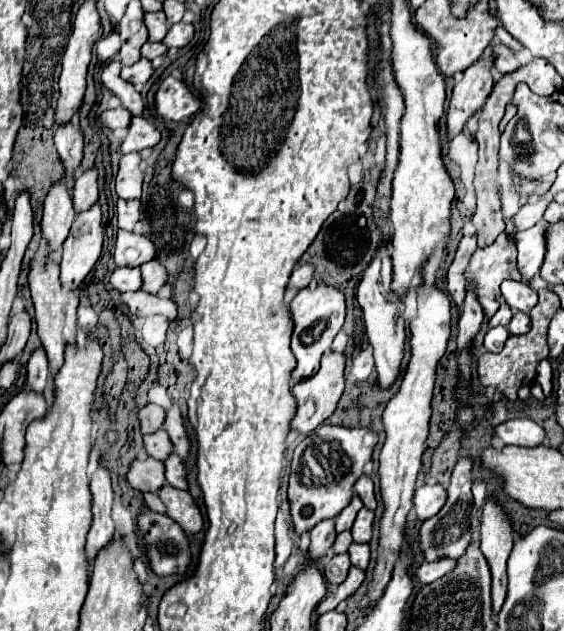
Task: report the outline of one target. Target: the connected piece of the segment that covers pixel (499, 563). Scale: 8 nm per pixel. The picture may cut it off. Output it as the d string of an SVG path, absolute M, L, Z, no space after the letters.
M488 499L484 505L480 533L482 533L480 549L492 571L492 611L494 615L498 615L506 597L506 585L508 585L506 559L512 551L514 539L510 521L494 499Z

